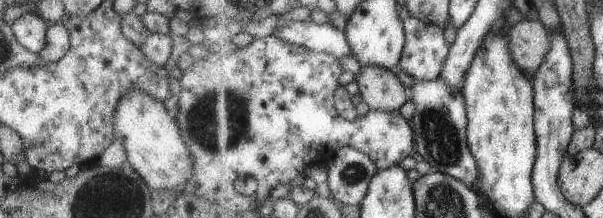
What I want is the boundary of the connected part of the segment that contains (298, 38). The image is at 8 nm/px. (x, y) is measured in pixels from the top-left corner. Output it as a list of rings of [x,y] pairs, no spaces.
[[[289,22],[288,26],[283,26],[281,29],[276,26],[272,34],[284,38],[288,42],[334,55],[337,59],[344,56],[353,56],[354,54],[345,30],[337,30],[330,23]]]

